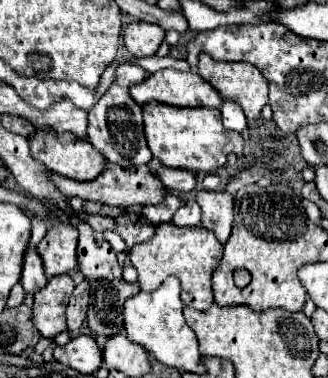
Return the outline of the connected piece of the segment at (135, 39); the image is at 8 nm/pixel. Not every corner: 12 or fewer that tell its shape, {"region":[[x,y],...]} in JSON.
{"region":[[132,22],[124,44],[132,56],[154,56],[164,30],[150,22]]}

